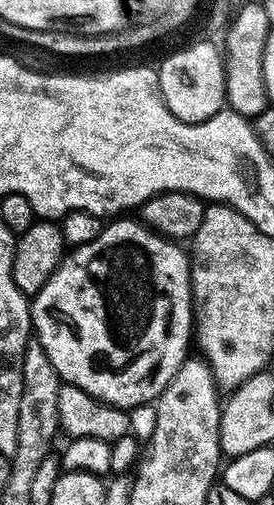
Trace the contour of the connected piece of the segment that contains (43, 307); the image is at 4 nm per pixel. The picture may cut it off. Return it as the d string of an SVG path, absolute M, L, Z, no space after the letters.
M117 218L112 222L106 223L104 227L102 227L101 233L99 234L99 238L95 238L95 242L87 242L83 246L79 246L78 248L73 248L72 251L66 255L65 259L62 260L61 264L55 270L55 274L51 274L51 278L47 278L47 286L43 286L43 290L39 290L37 295L32 297L31 300L31 328L35 333L35 338L40 341L43 346L43 350L47 350L47 358L51 358L51 366L55 366L55 370L59 375L61 375L62 381L67 384L74 384L75 386L79 386L79 390L83 390L87 394L91 394L95 398L99 398L103 402L107 402L108 404L113 404L117 408L124 408L126 410L130 408L137 408L140 404L153 404L156 401L157 397L163 394L163 390L169 385L172 380L175 378L175 374L179 370L179 366L181 363L187 359L187 353L185 352L189 348L189 338L191 342L191 337L195 332L195 309L193 306L193 277L191 275L191 256L187 251L184 252L182 245L180 243L174 242L165 236L163 236L160 232L154 231L153 228L146 226L140 219L134 218L134 220L125 220L129 218Z

